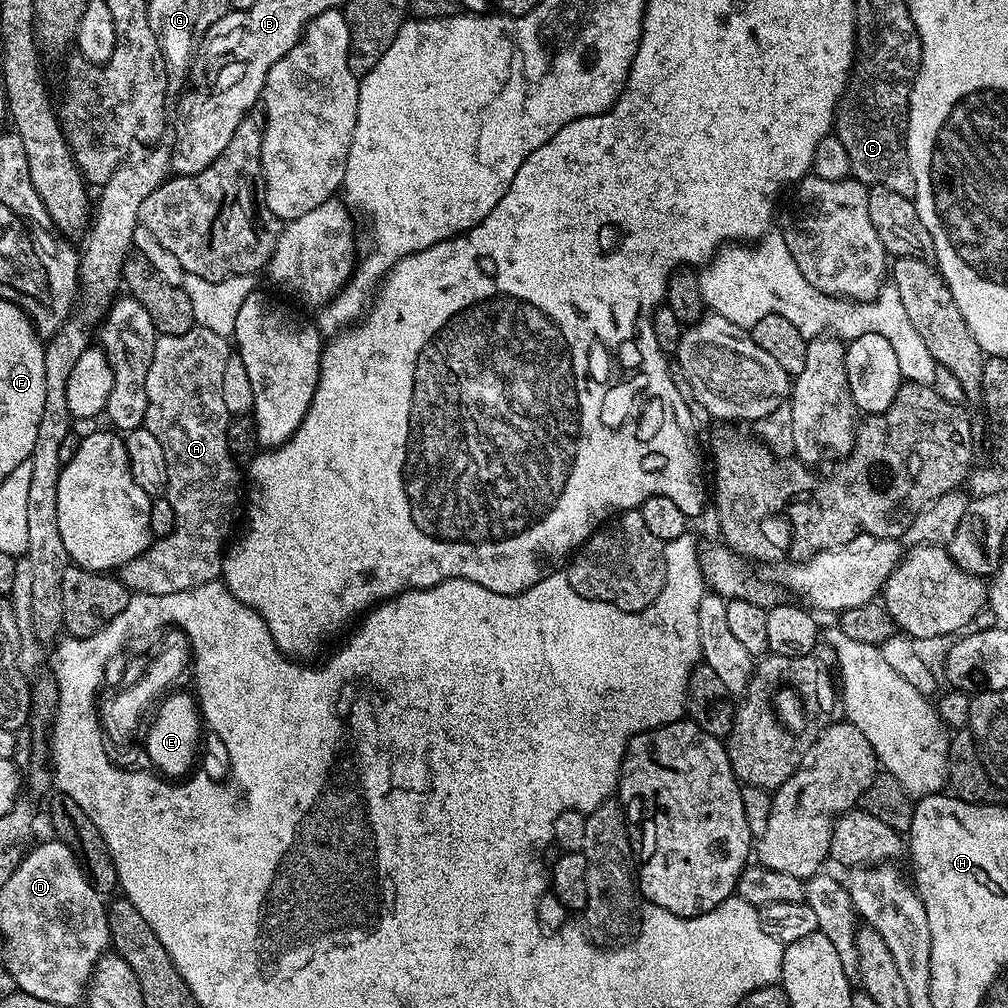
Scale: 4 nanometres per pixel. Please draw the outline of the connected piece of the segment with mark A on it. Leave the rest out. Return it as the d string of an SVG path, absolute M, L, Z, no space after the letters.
M194 326L186 334L157 335L154 358L146 374L146 418L144 427L158 438L166 454L167 500L174 506L176 525L169 536L153 539L141 556L119 569L119 579L133 593L178 594L217 579L224 567L226 543L224 539L232 528L232 515L236 512L236 499L242 496L242 472L230 458L226 446L226 430L230 413L222 402L222 373L230 355L229 341L214 334L214 330Z

